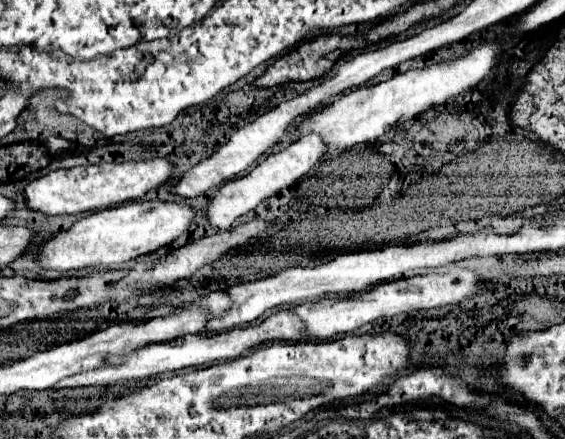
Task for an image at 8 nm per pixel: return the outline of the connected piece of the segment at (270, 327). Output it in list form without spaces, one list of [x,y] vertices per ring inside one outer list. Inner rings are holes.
[[[281,310],[277,314],[271,314],[267,320],[255,322],[247,328],[233,328],[233,330],[227,330],[221,334],[187,334],[183,338],[173,338],[173,342],[155,342],[153,346],[143,346],[141,350],[135,350],[133,354],[127,354],[125,358],[121,358],[119,364],[105,362],[105,366],[99,366],[93,372],[63,378],[51,390],[109,386],[109,384],[115,384],[117,380],[149,378],[149,376],[157,376],[163,372],[175,372],[175,370],[187,368],[187,366],[207,366],[207,364],[213,364],[215,360],[233,360],[233,358],[243,356],[247,350],[257,348],[265,340],[273,340],[273,338],[293,340],[293,336],[299,338],[301,332],[303,332],[303,322],[293,312],[289,314],[289,310]]]

